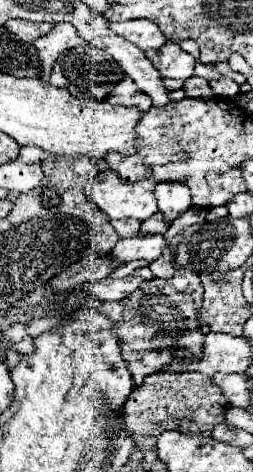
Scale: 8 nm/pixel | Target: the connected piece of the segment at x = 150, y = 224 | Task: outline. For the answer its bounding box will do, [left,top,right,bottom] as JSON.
[140,212,168,234]

